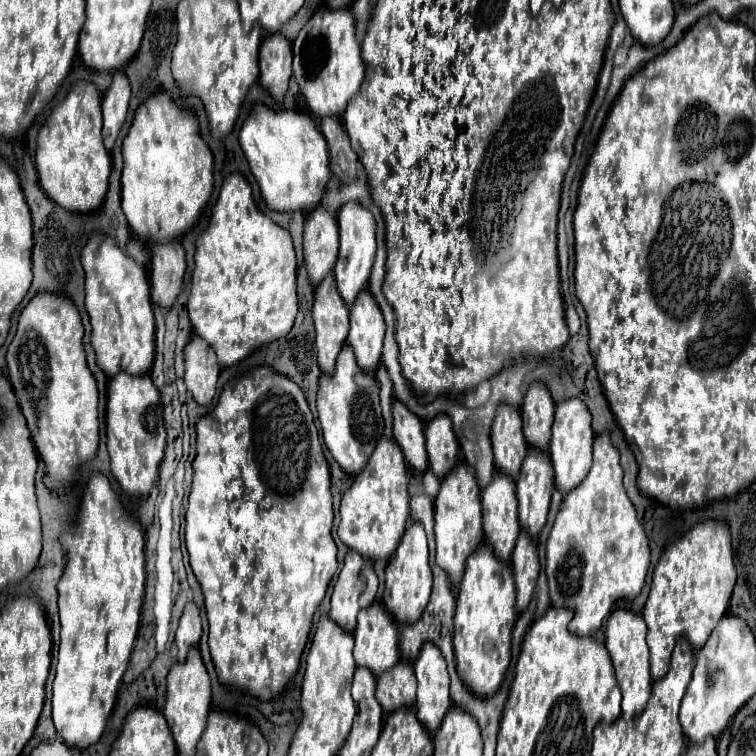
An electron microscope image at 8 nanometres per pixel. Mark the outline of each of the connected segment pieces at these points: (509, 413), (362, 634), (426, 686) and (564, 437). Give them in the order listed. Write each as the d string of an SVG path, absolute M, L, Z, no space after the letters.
M500 406L492 426L494 464L498 472L506 472L510 478L518 478L520 466L528 454L528 444L522 434L520 412L510 406Z
M372 604L358 614L354 640L356 666L368 668L374 676L390 670L400 660L398 626L380 604Z
M424 644L418 660L414 662L414 672L418 678L418 698L416 698L416 716L420 724L434 736L448 712L450 694L448 694L448 672L442 652L434 644Z
M570 398L566 402L560 402L556 406L556 416L552 424L552 442L550 442L550 460L554 468L554 482L556 488L562 494L568 494L574 490L582 480L586 478L590 464L592 464L592 442L594 442L594 432L590 426L590 412L586 404L578 398Z

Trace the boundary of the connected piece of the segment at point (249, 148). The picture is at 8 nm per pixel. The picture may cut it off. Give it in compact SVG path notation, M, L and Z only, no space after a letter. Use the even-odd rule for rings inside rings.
M256 104L240 130L240 146L270 208L278 212L312 212L318 208L332 174L326 140L312 116L294 110L274 112Z

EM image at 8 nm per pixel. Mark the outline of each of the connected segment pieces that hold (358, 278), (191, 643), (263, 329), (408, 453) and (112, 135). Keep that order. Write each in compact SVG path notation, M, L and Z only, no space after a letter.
M348 202L346 206L342 206L336 218L340 226L340 256L334 268L334 278L346 306L350 308L356 302L356 296L368 286L370 270L376 256L376 224L372 214L356 202Z
M188 602L184 614L180 618L180 626L176 630L176 646L178 646L178 660L186 660L190 648L198 648L202 636L202 618L200 610L194 602Z
M232 174L224 180L210 226L196 240L196 268L188 298L192 328L214 348L222 366L234 366L260 346L286 336L296 320L296 310L296 254L292 238L288 230L280 228L258 210L248 180L242 174Z
M398 400L394 402L392 414L394 414L394 440L404 452L404 458L412 474L418 476L428 468L424 446L424 424Z
M116 72L110 90L102 98L102 114L104 114L102 140L104 140L104 146L108 152L112 152L118 132L126 120L128 104L130 104L130 84L128 84L124 72Z

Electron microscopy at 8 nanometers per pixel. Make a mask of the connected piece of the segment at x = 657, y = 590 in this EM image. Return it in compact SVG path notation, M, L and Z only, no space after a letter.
M700 522L662 552L654 570L650 596L642 610L642 618L648 626L650 674L654 680L660 680L666 674L666 668L670 668L670 654L680 636L686 636L694 650L700 650L702 644L706 644L710 632L728 612L734 584L736 566L726 522Z

